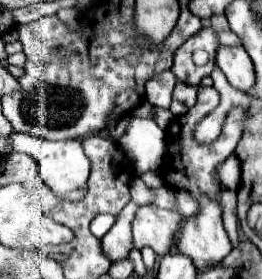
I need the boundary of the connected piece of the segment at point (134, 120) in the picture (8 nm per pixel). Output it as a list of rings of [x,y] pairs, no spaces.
[[[131,117],[119,145],[139,177],[145,171],[161,167],[165,155],[165,131],[149,117]]]

